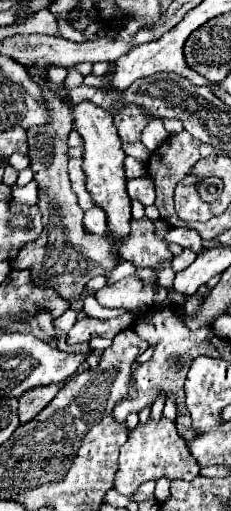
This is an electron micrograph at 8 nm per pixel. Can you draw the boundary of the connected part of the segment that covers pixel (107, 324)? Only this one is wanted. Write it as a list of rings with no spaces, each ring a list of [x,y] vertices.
[[[126,313],[116,319],[100,321],[100,319],[80,319],[68,333],[68,345],[78,345],[78,343],[88,343],[94,337],[108,337],[114,339],[122,329],[130,327],[134,321],[132,313]]]

